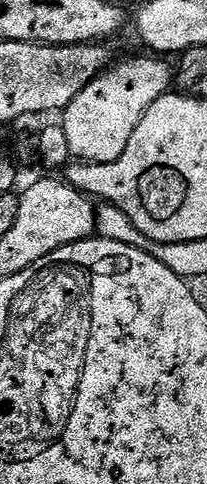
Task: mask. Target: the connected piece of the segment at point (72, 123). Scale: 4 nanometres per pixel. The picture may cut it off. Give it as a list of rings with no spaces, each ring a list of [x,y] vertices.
[[[148,57],[152,58],[128,58],[117,66],[116,63],[109,65],[108,69],[103,70],[93,82],[86,84],[86,88],[82,88],[82,92],[78,92],[78,96],[74,96],[72,103],[62,111],[62,118],[64,118],[62,127],[65,130],[69,152],[73,159],[89,164],[118,160],[118,156],[126,152],[126,144],[130,144],[130,136],[134,136],[134,128],[138,128],[150,104],[154,104],[154,100],[158,100],[173,89],[173,67],[167,66],[164,63],[167,61],[163,57]]]

